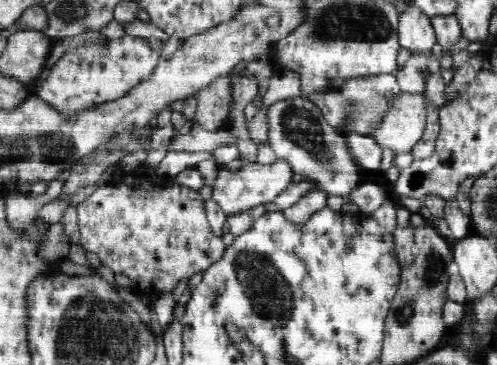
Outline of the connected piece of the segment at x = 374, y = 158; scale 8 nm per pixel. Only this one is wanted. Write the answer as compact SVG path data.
M355 130L343 134L346 149L367 174L380 174L382 164L382 147L370 135L360 135Z

